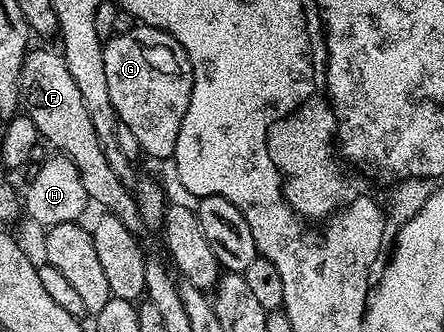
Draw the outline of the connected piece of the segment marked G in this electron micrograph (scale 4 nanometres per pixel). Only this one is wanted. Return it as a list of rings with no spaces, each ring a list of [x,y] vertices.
[[[137,26],[126,34],[113,35],[102,45],[104,50],[104,74],[108,78],[108,94],[118,115],[118,123],[128,126],[136,138],[139,149],[158,160],[169,161],[176,150],[176,138],[180,138],[180,126],[184,114],[188,114],[188,102],[192,98],[194,71],[192,62],[180,42],[162,28]]]

